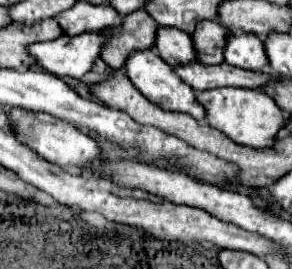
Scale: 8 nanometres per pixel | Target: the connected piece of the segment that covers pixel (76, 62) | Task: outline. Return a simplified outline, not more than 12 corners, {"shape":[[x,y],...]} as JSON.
{"shape":[[100,32],[32,44],[36,64],[82,78],[104,48]]}

